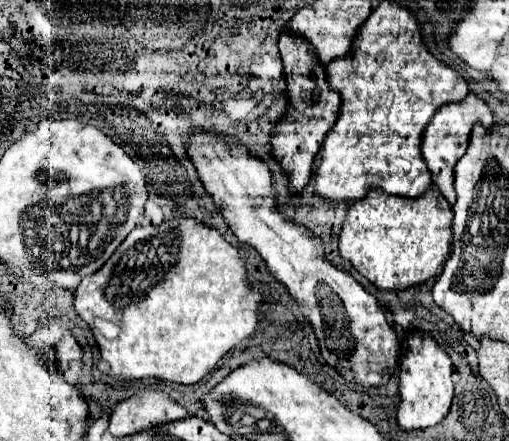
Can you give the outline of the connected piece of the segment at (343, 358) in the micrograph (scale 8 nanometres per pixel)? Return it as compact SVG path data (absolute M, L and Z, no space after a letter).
M191 134L191 148L189 148L189 158L195 164L207 192L213 196L217 210L223 214L225 222L233 230L239 242L253 246L261 258L265 260L269 272L277 282L281 282L287 288L287 294L299 302L301 312L305 320L311 324L311 328L317 334L319 348L321 352L333 352L337 354L337 362L329 362L347 382L353 382L361 386L363 390L369 388L379 388L389 382L389 378L397 370L399 362L399 340L395 330L387 324L383 310L379 308L379 302L375 296L363 290L363 286L349 274L339 268L335 268L331 262L325 260L323 244L317 236L313 236L307 228L297 226L293 222L287 222L277 210L275 210L275 198L273 198L273 178L269 172L269 166L253 156L247 154L243 146L227 146L225 144L227 136L219 134Z

